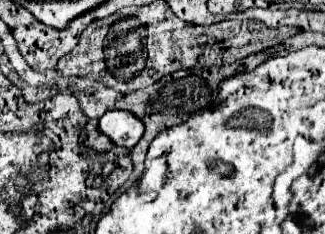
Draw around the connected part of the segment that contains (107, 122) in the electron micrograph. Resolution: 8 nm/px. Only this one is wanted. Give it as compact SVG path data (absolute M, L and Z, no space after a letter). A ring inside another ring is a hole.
M106 111L100 117L100 131L116 145L134 147L144 135L144 121L130 111Z

